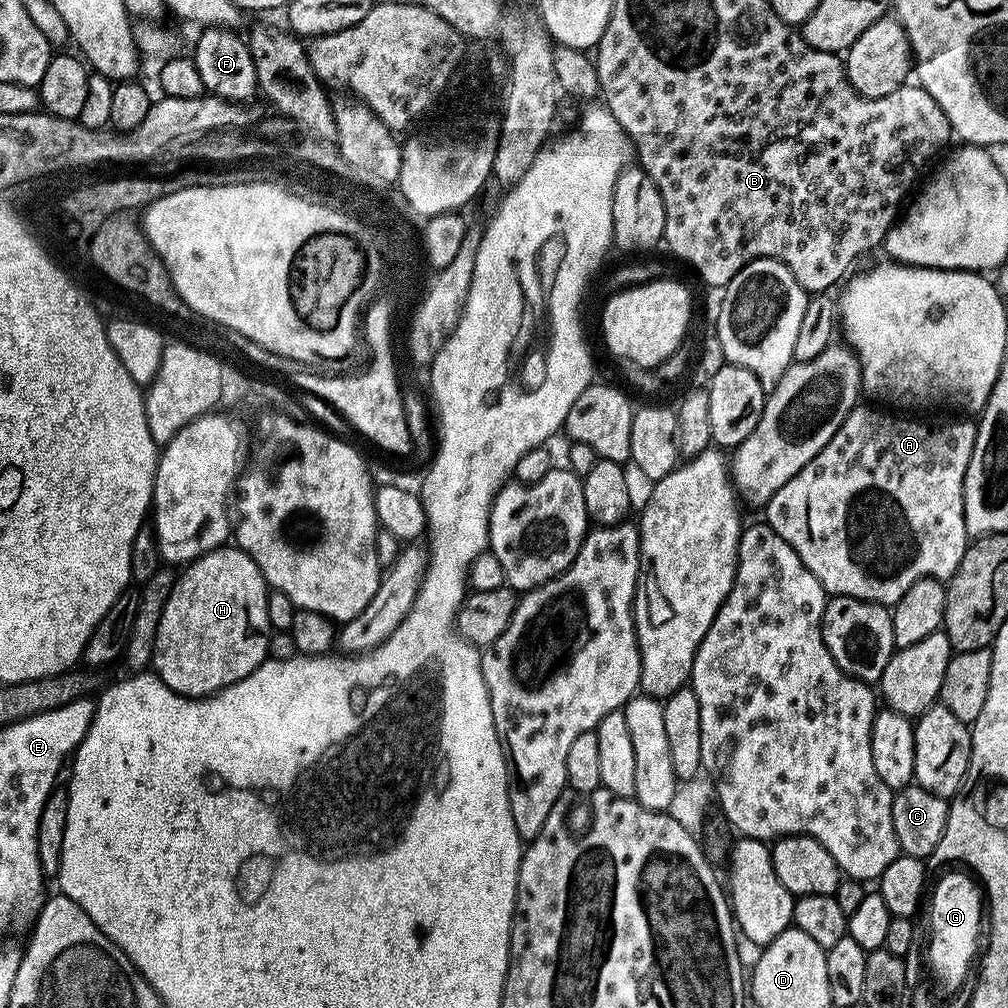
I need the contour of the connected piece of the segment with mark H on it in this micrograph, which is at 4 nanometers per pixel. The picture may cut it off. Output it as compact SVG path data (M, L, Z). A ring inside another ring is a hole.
M221 546L214 552L207 552L179 573L158 622L151 667L155 675L179 696L213 696L215 692L221 692L223 688L229 688L234 682L249 676L268 656L270 629L266 618L266 598L269 585L246 553L241 552L239 547L228 547Z

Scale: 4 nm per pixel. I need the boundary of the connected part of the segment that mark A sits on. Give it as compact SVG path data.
M857 406L842 422L842 426L818 450L818 454L782 490L778 490L767 501L768 517L766 523L790 545L802 558L802 562L820 580L825 593L832 596L853 596L859 600L869 600L871 604L894 606L919 580L933 579L947 582L952 579L962 562L964 552L970 543L970 533L964 521L964 479L974 454L976 441L976 424L968 420L952 420L949 424L927 424L924 420L907 420L904 416L891 416L888 412L879 412L876 408Z

